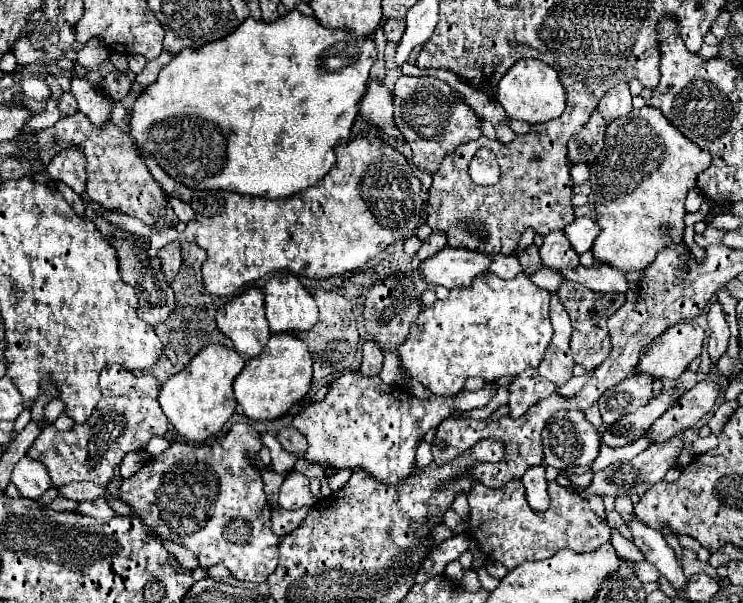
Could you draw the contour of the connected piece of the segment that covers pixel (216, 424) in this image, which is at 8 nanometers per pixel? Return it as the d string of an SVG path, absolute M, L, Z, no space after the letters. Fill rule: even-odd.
M209 344L205 346L181 372L171 376L159 390L159 404L173 424L173 428L191 442L205 442L207 438L221 432L225 422L235 414L233 380L243 370L243 358L227 346Z

